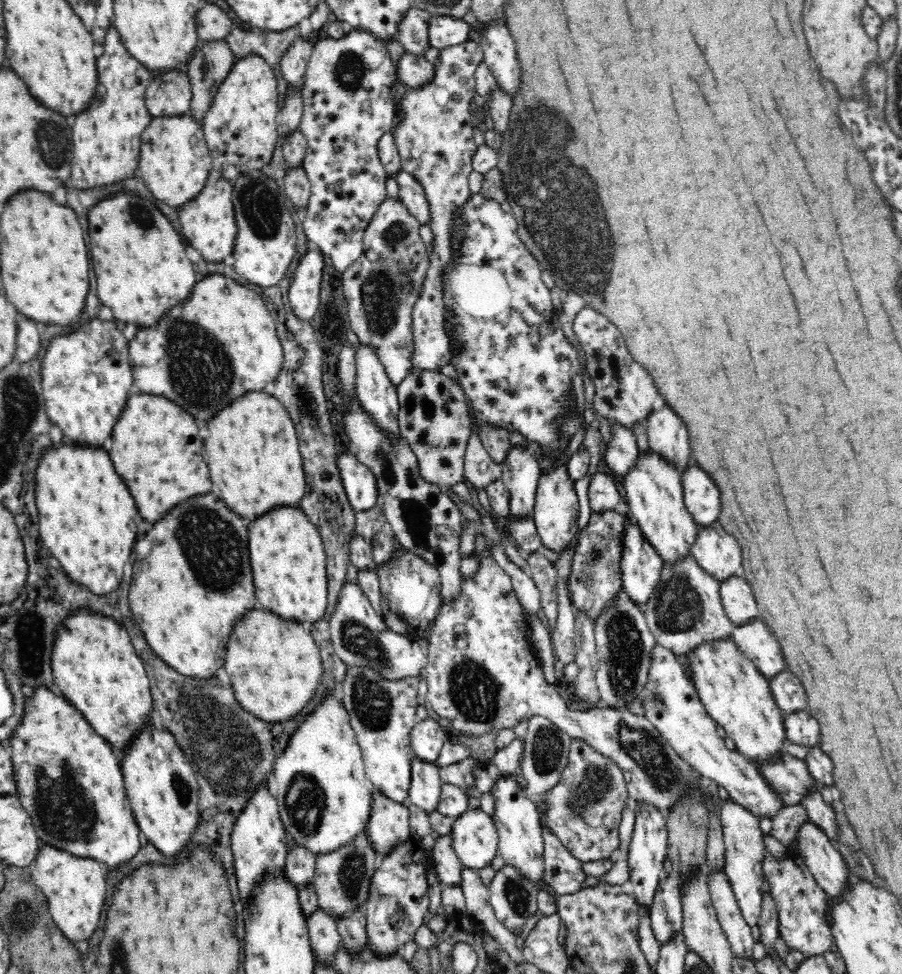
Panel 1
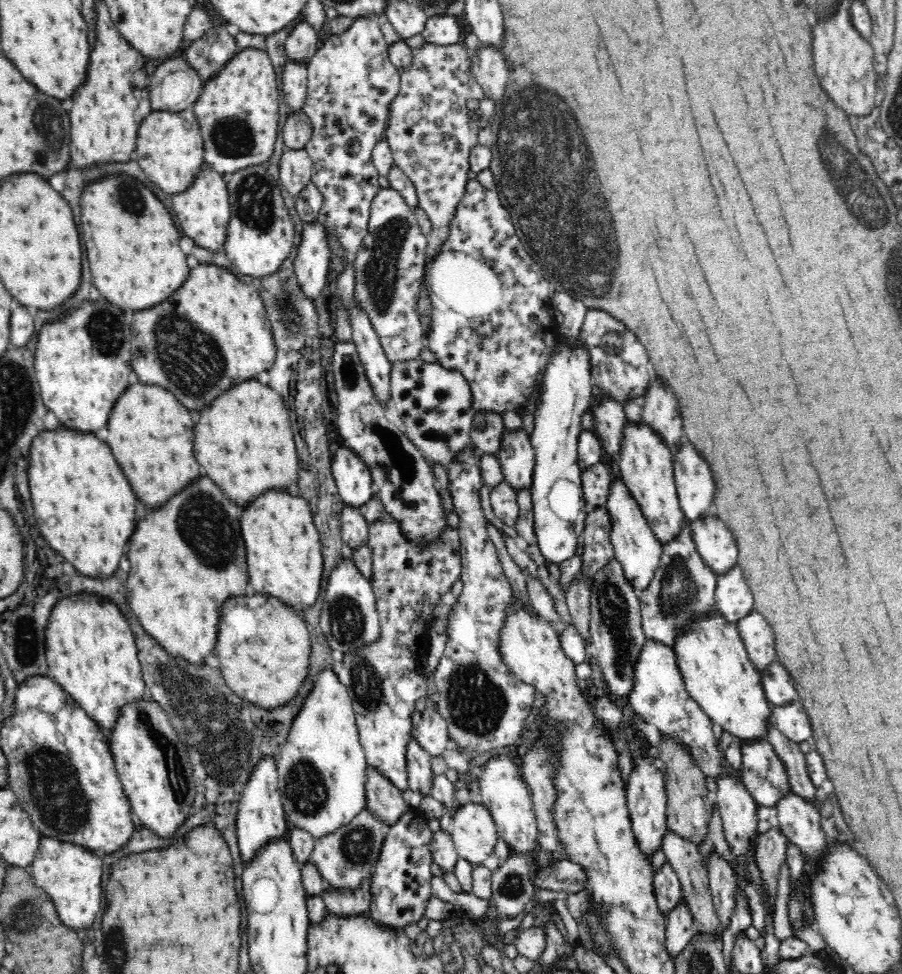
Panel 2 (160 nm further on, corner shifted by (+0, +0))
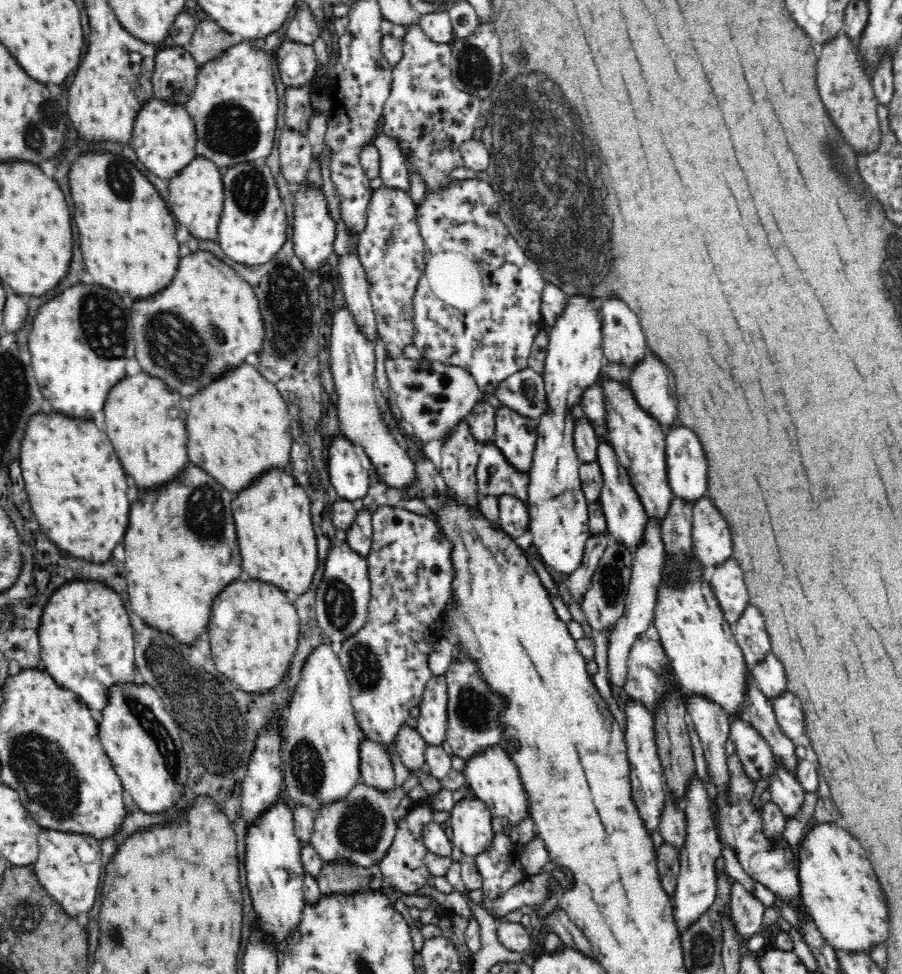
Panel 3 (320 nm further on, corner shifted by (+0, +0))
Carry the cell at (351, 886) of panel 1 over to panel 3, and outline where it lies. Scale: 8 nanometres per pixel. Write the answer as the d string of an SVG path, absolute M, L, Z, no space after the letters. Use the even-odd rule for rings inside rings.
M361 782L344 802L323 809L314 819L311 845L325 864L346 862L352 867L368 868L378 865L394 840L396 823L392 820L392 808L406 796L402 788L394 792L378 792Z

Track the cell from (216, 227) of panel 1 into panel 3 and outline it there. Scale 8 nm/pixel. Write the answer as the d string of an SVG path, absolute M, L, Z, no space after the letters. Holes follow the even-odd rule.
M196 156L178 176L169 179L168 203L175 220L184 224L194 238L217 242L218 226L222 218L225 203L223 172L215 162Z

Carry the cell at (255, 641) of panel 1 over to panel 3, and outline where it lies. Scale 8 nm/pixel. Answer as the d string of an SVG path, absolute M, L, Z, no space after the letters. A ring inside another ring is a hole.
M262 582L236 584L234 588L228 588L228 594L218 596L210 622L211 656L214 656L214 664L222 675L236 684L238 690L250 694L270 695L274 688L286 681L298 650L300 617L280 588Z

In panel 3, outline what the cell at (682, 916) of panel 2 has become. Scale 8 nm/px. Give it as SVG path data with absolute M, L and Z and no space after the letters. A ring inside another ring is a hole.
M699 777L692 780L686 792L686 842L680 848L680 872L677 887L672 897L673 915L676 928L682 935L690 926L712 908L716 900L716 860L722 852L721 837L718 836L715 821L712 817L710 796L706 792L706 785Z

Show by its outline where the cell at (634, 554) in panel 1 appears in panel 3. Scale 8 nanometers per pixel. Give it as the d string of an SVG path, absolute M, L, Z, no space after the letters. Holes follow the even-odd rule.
M600 442L597 461L600 463L603 476L603 486L598 501L602 504L607 520L608 533L611 535L612 542L618 542L618 545L622 545L624 549L636 554L636 551L645 544L648 515L644 510L638 493L630 482L627 470L618 462L610 444Z

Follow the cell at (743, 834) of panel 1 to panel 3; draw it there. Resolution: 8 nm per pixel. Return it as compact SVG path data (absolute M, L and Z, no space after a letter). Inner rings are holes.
M690 695L686 710L701 740L712 782L717 792L724 794L732 784L726 753L726 740L731 728L730 716L723 712L719 704L708 702L698 695Z

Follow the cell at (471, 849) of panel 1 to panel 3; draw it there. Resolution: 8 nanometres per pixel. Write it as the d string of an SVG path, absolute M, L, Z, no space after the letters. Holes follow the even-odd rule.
M474 797L458 801L451 812L452 839L467 859L474 859L492 846L492 814Z

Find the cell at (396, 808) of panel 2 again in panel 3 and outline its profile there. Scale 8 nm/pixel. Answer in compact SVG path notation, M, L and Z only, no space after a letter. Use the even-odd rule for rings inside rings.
M362 740L360 751L360 782L378 792L394 792L395 772L383 746Z

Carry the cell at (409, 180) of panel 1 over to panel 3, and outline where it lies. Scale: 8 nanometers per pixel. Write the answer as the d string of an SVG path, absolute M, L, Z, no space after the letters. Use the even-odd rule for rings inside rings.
M381 133L373 140L380 151L380 174L384 185L389 188L408 191L411 186L410 173L395 140Z

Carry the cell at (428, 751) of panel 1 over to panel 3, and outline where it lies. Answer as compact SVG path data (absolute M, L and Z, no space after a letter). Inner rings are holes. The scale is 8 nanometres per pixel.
M443 676L426 684L419 706L417 731L430 746L441 746L447 736L447 686Z

